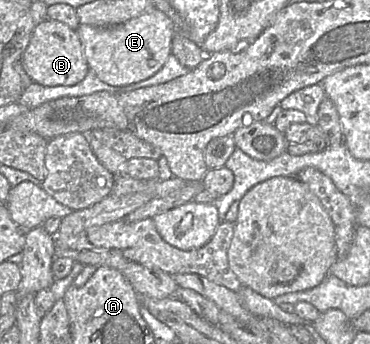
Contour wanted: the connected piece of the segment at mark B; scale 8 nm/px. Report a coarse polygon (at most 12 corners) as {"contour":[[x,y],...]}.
{"contour":[[45,19],[21,63],[32,82],[73,86],[89,71],[77,32]]}

